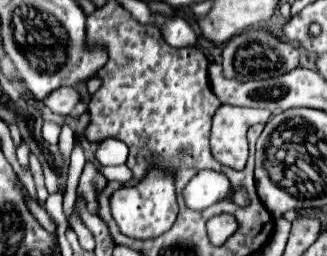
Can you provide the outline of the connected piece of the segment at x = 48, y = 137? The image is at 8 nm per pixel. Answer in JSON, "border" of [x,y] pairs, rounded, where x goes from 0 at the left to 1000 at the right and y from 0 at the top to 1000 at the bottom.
{"border":[[[135,473],[135,496],[128,496],[135,551],[171,559],[177,551],[177,527],[183,527],[183,496],[171,480],[159,480],[159,473]]]}

